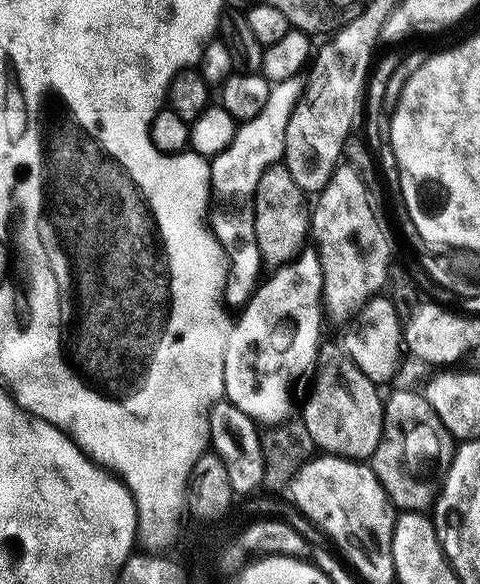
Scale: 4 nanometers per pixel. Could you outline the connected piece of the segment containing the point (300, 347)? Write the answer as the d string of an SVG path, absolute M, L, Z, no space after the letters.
M308 247L300 251L287 261L285 265L279 266L275 270L273 277L265 276L263 280L257 284L256 292L249 299L248 304L243 306L240 318L235 318L234 324L231 326L228 334L228 342L224 345L224 397L234 403L234 407L238 407L238 411L246 411L246 415L250 415L253 421L257 423L279 423L289 420L292 409L292 380L299 375L300 369L311 370L316 363L316 355L320 351L322 338L320 338L320 309L322 313L322 298L324 296L324 280L322 279L322 267L320 259L315 248Z

